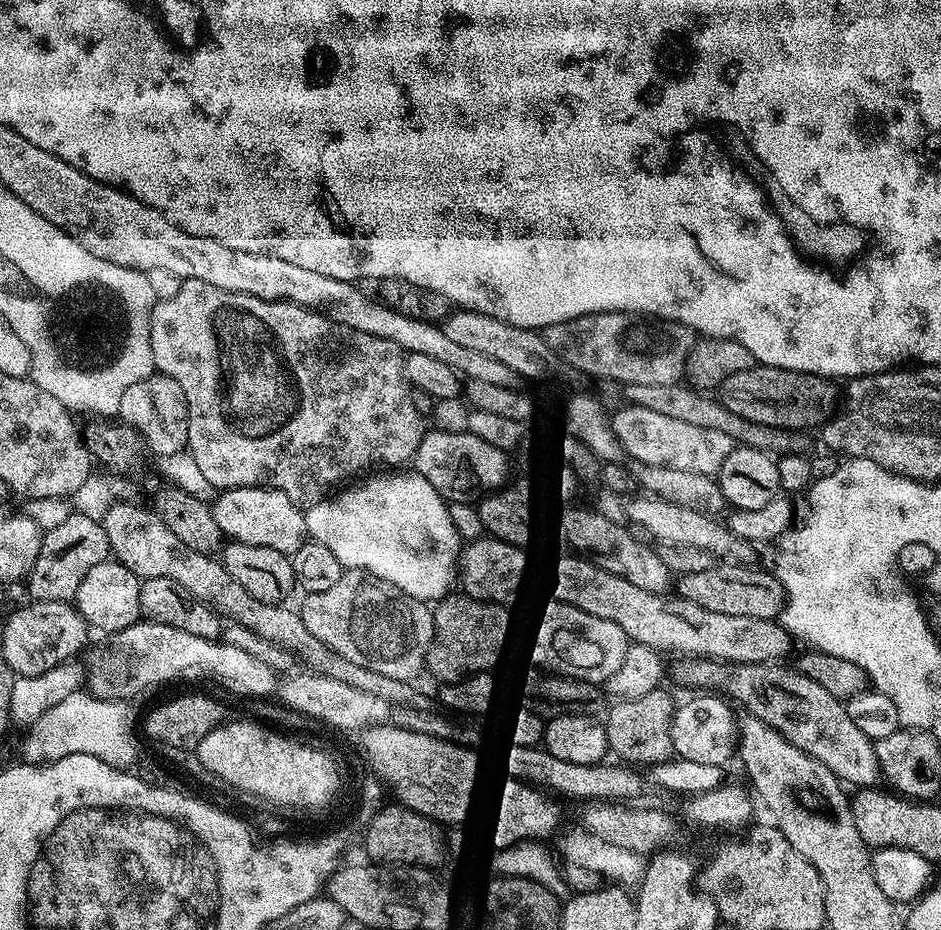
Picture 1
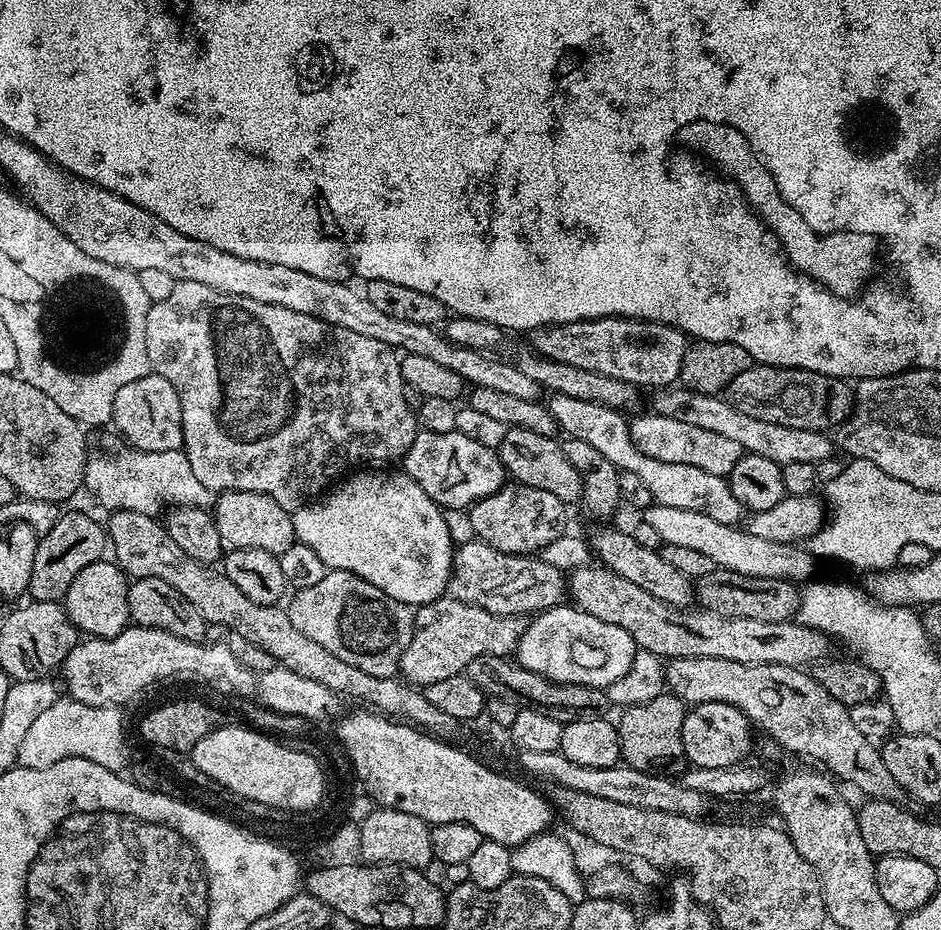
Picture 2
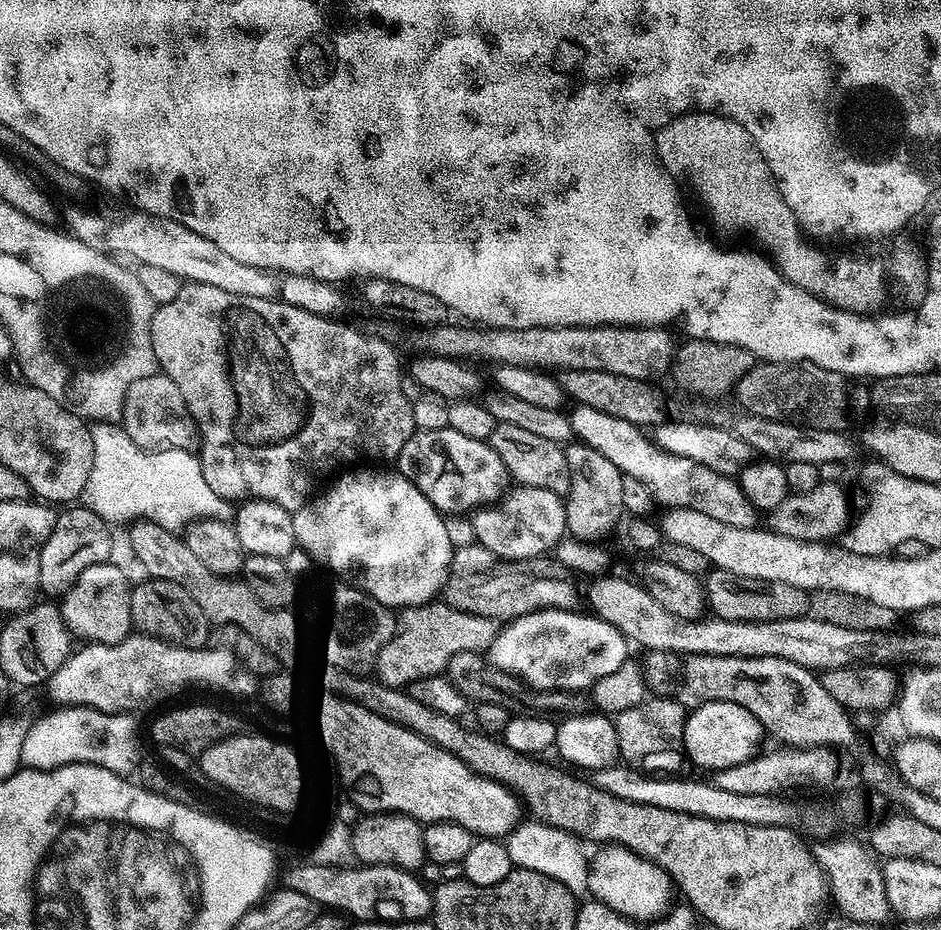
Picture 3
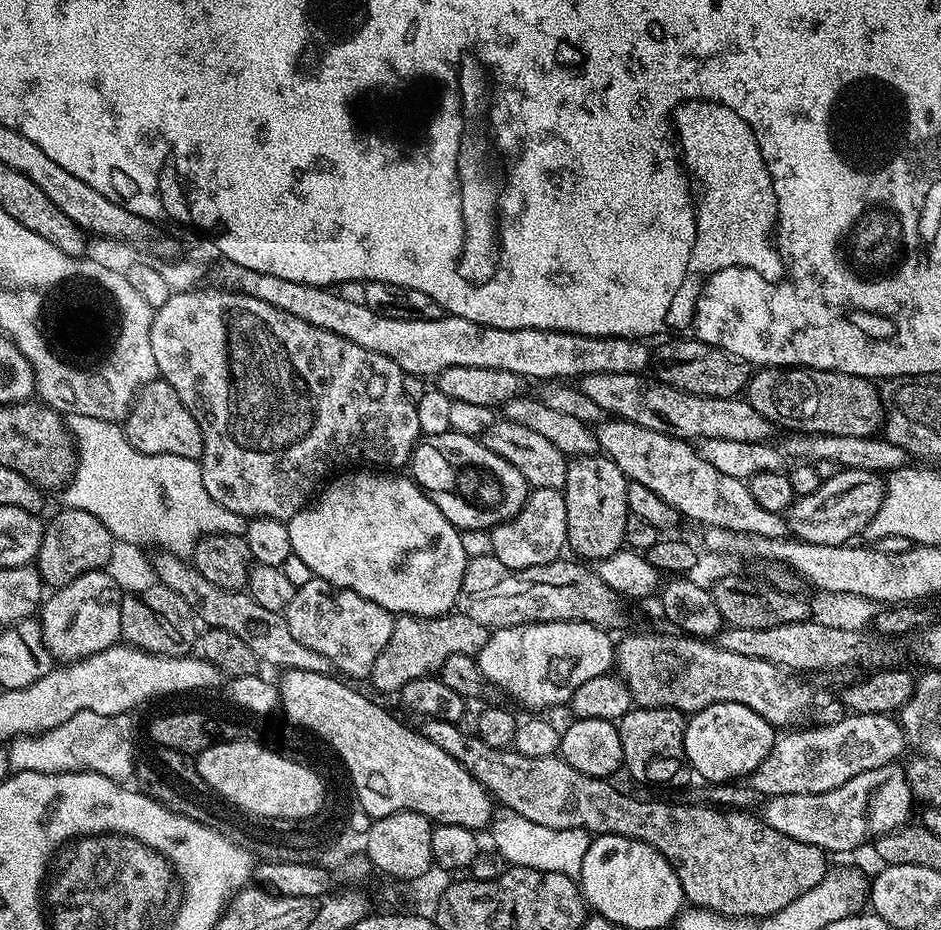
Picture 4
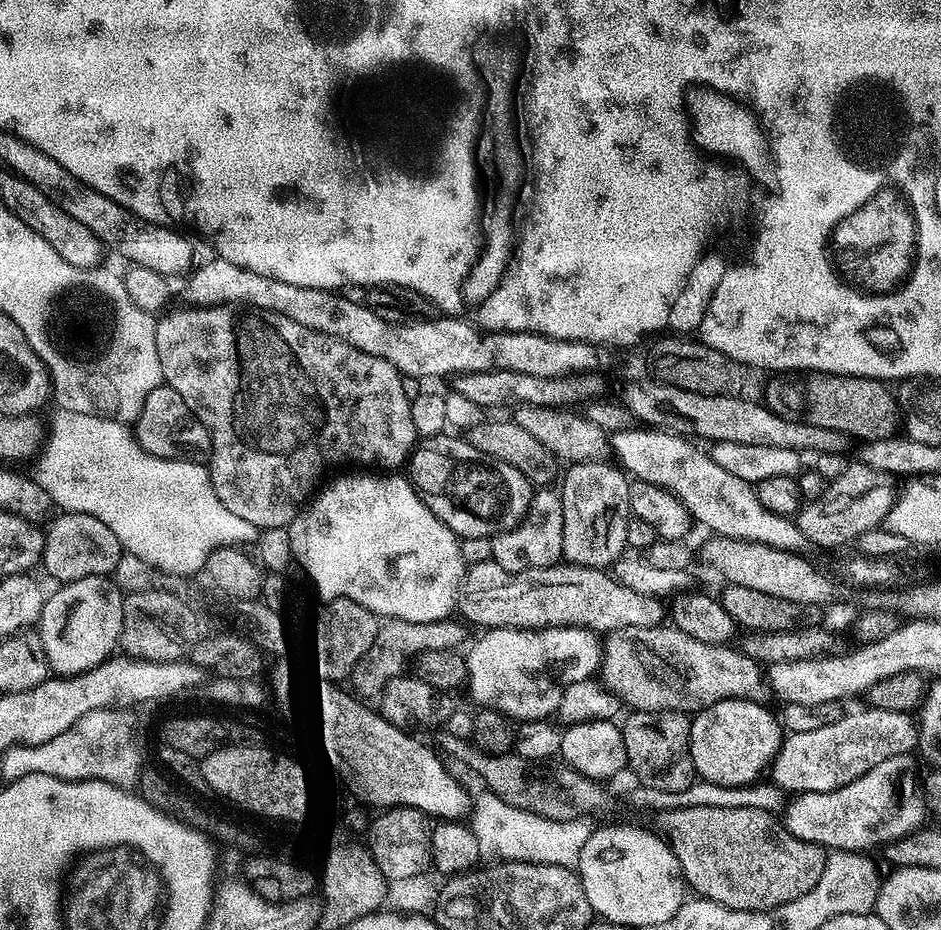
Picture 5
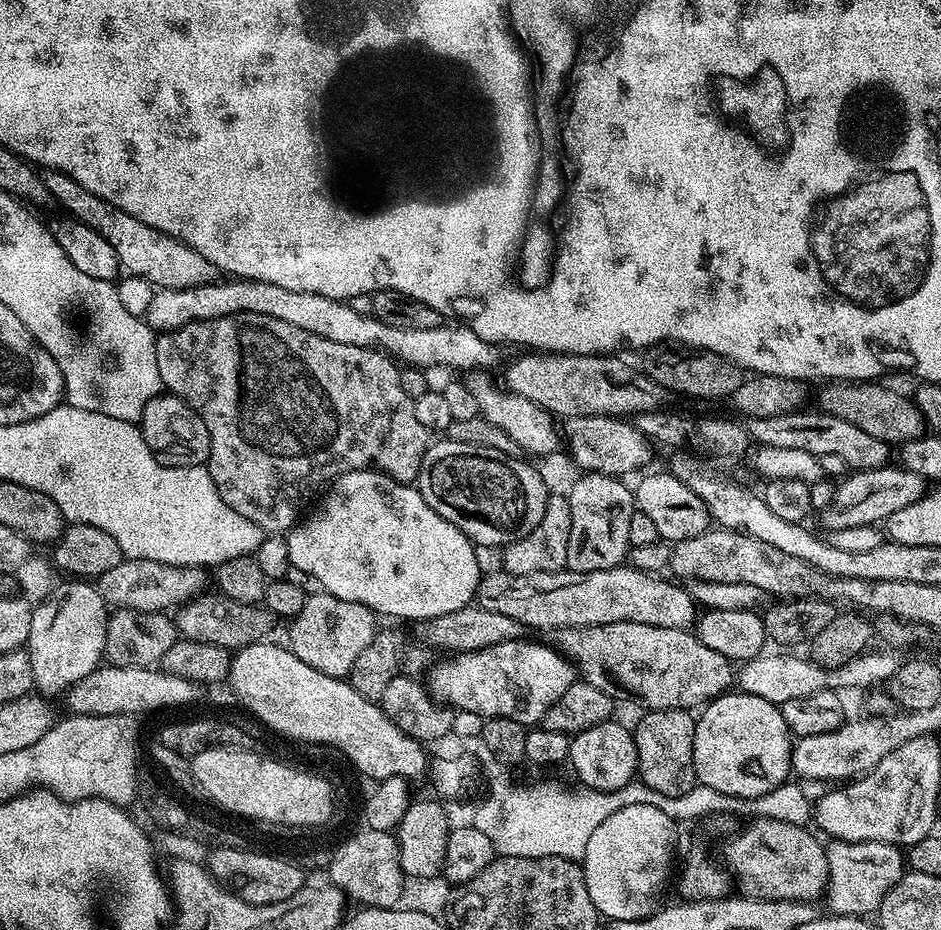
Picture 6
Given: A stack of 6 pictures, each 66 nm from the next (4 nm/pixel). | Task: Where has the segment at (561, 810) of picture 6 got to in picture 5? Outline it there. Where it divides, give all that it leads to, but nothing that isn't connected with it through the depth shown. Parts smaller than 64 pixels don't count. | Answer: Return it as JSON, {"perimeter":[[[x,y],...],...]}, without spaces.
{"perimeter":[[[481,791],[481,796],[475,797],[470,809],[470,827],[478,838],[481,849],[493,852],[493,857],[505,860],[521,860],[535,864],[553,864],[575,869],[579,862],[579,855],[586,845],[594,829],[591,819],[551,820],[546,816],[539,816],[534,812],[527,812],[525,808],[502,802],[493,792]]]}

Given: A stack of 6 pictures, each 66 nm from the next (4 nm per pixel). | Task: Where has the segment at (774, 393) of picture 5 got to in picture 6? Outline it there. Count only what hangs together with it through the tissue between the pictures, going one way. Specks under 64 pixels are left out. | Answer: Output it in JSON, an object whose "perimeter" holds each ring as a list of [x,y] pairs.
{"perimeter":[[[828,382],[820,392],[819,411],[834,414],[834,418],[846,418],[858,426],[858,430],[866,430],[866,434],[874,434],[874,438],[882,438],[889,446],[900,446],[908,440],[916,440],[925,435],[924,415],[911,395],[903,396],[892,388],[880,384],[884,382]]]}

